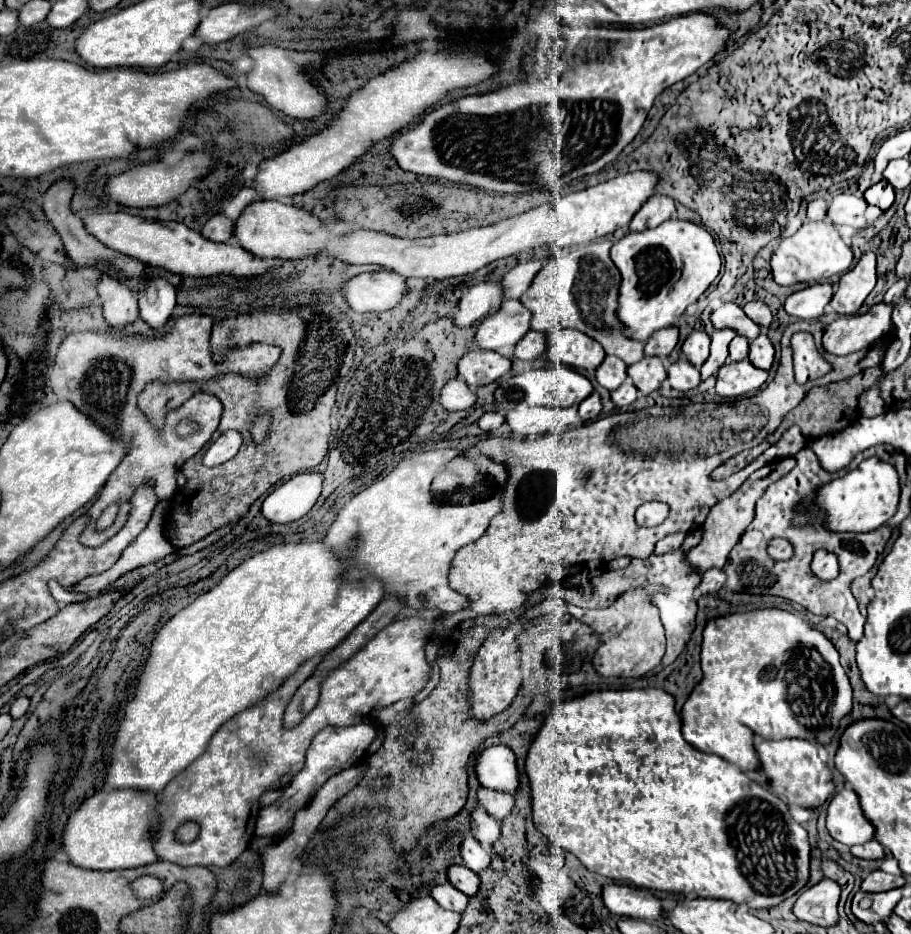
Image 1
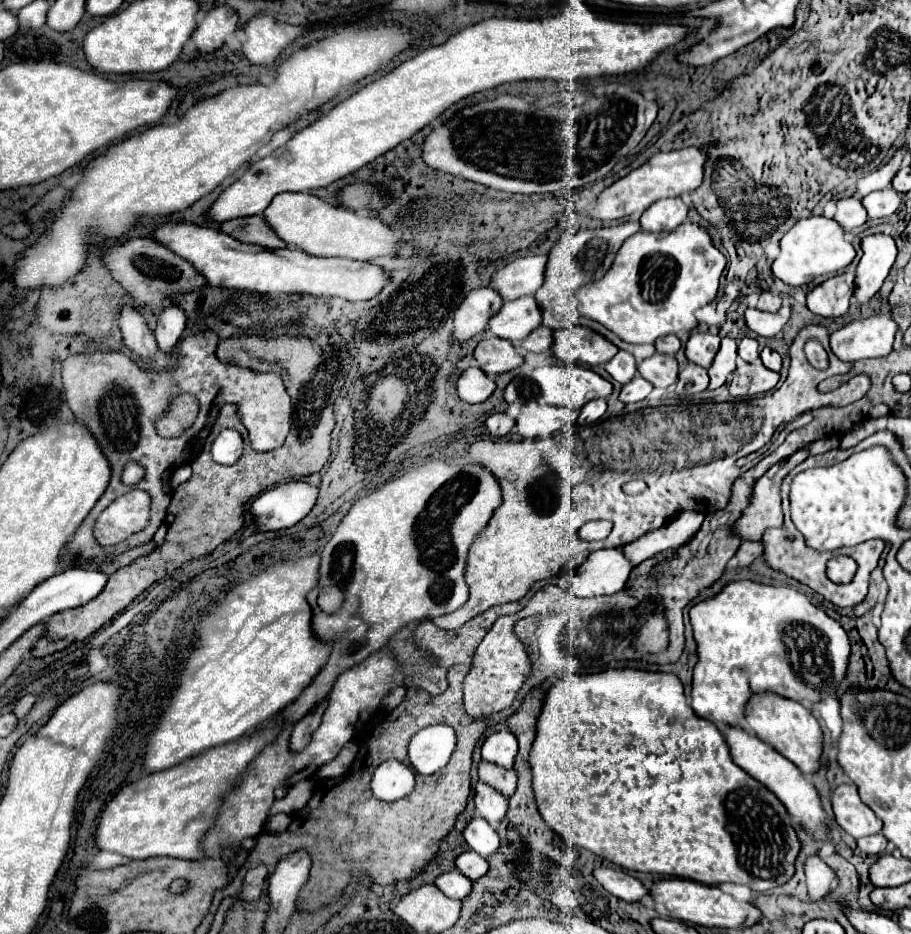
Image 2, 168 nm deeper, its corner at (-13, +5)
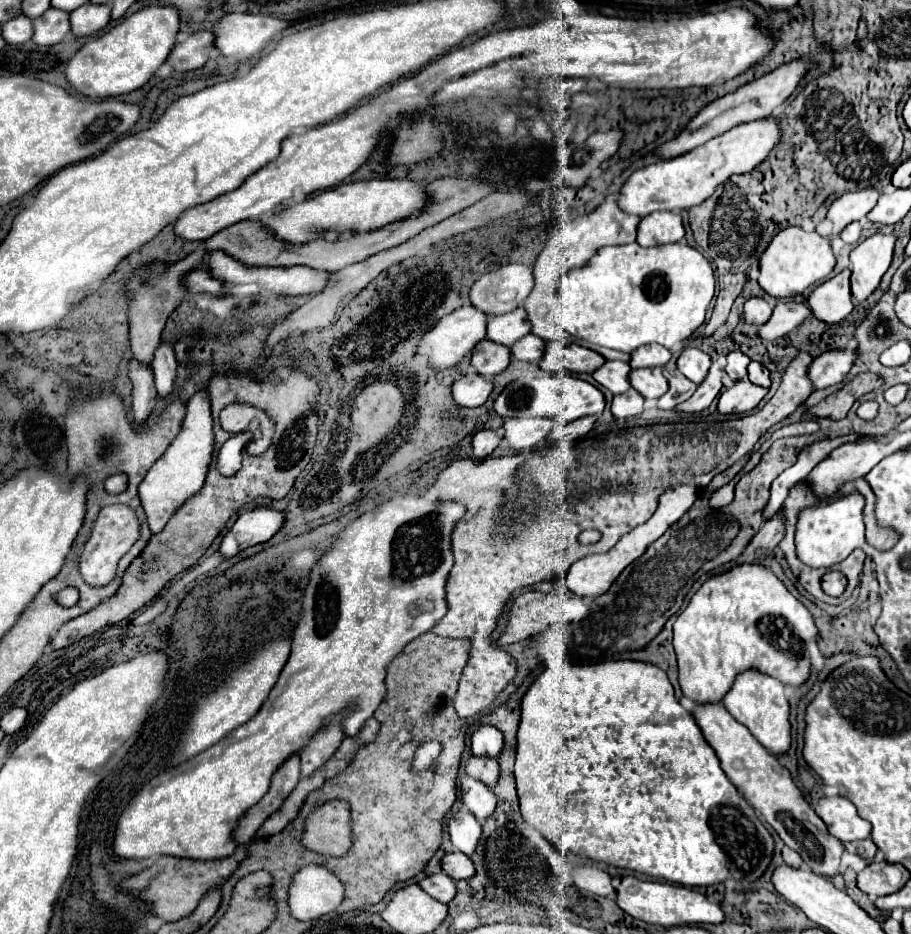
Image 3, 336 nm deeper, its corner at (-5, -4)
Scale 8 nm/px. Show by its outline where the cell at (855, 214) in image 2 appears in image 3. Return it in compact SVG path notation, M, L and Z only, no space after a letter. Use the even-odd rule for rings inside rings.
M852 222L844 228L844 232L840 234L840 238L846 242L846 244L856 244L860 240L860 234L862 234L862 226L860 222Z

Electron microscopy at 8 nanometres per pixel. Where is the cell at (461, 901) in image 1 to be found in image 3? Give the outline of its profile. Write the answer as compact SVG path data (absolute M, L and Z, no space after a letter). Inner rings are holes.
M444 872L426 876L426 878L422 878L418 884L420 884L432 898L436 898L436 900L440 900L440 902L444 902L444 904L448 904L450 898L456 894L456 882L454 882L448 874L444 874Z

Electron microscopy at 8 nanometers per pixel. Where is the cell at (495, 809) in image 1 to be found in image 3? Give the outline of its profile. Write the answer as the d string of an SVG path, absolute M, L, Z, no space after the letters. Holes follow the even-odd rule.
M470 756L466 764L466 774L484 782L486 786L494 786L498 782L498 760L484 756Z

